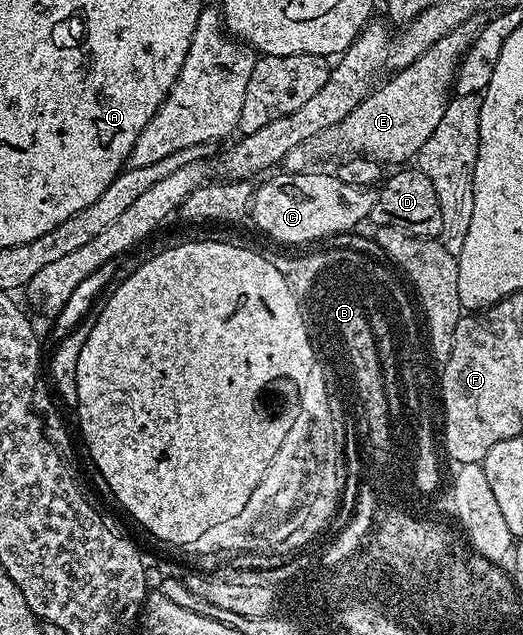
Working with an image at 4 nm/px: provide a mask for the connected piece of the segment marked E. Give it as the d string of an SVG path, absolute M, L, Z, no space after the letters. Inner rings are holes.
M479 17L471 18L466 20L466 24L454 28L454 32L442 36L442 40L438 40L438 44L430 44L430 48L426 48L426 52L422 56L418 56L418 60L414 60L414 64L410 64L404 70L396 71L383 84L377 85L372 93L362 100L362 104L358 108L354 108L354 112L350 112L350 116L346 116L346 120L342 120L334 128L330 128L325 134L320 135L319 138L290 151L284 157L283 169L289 174L299 174L305 168L311 167L308 165L319 154L351 156L357 152L368 158L377 158L382 164L389 164L388 162L411 163L408 161L411 158L413 161L419 155L422 144L426 144L426 140L430 140L434 128L438 128L439 122L442 121L442 112L446 112L450 95L454 90L456 70L460 66L460 61L464 59L464 53L468 51L470 44L478 36L481 25Z

